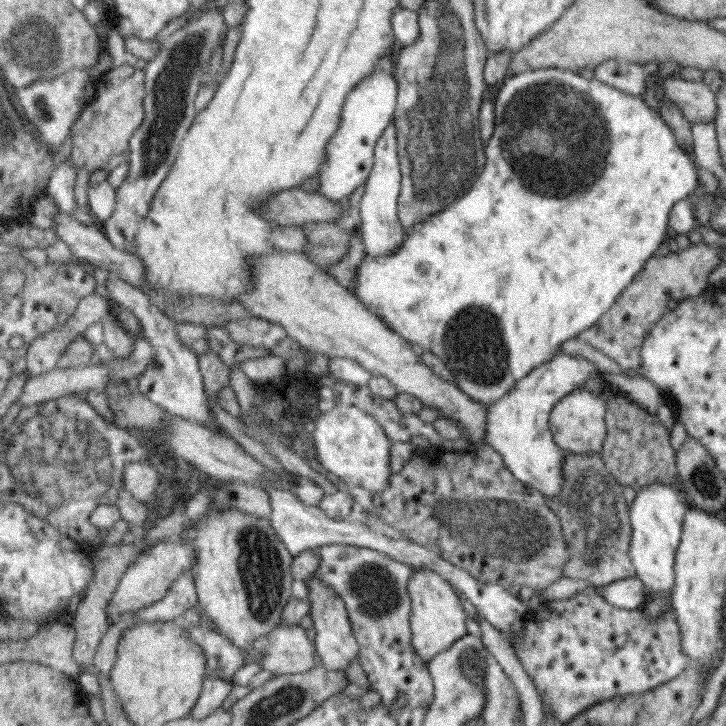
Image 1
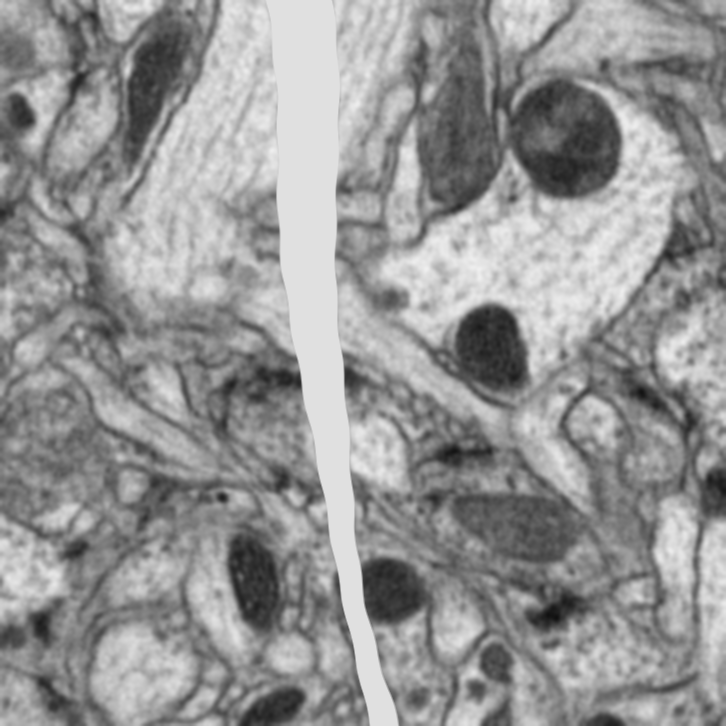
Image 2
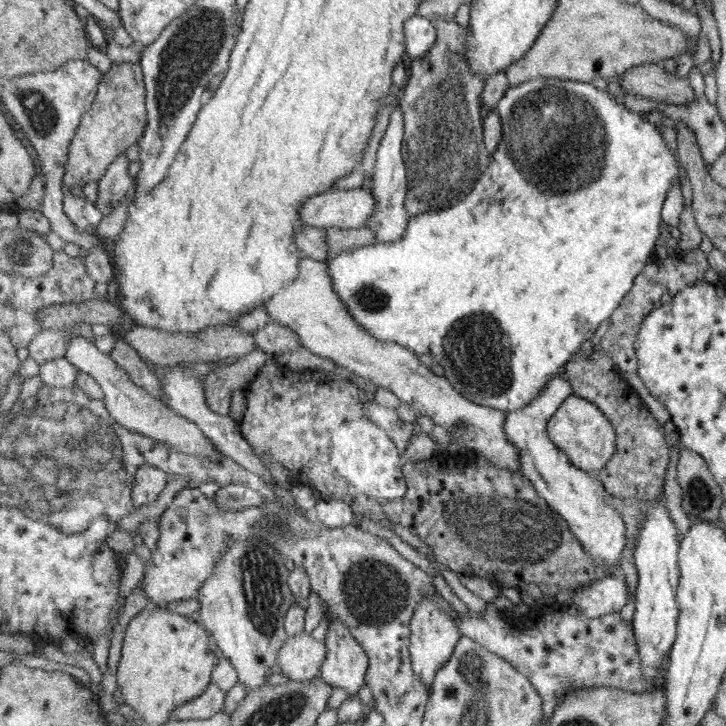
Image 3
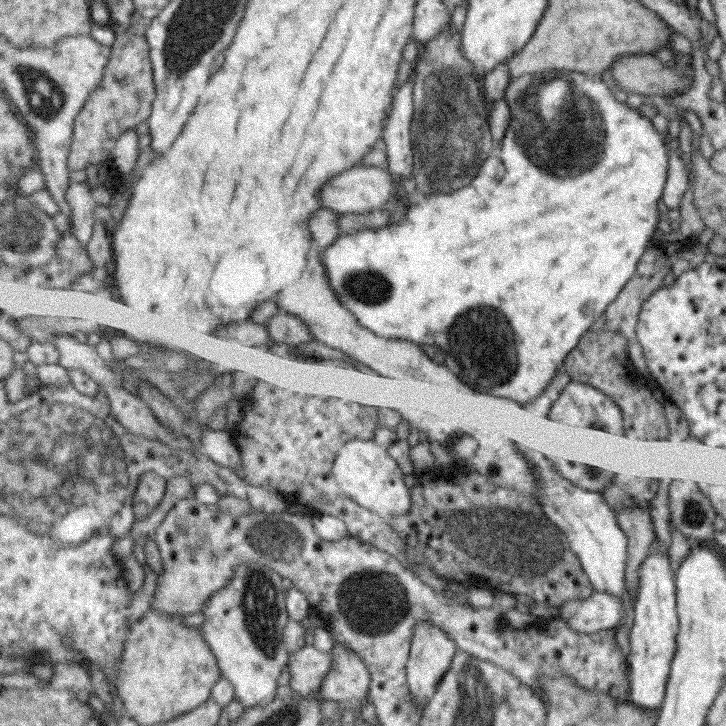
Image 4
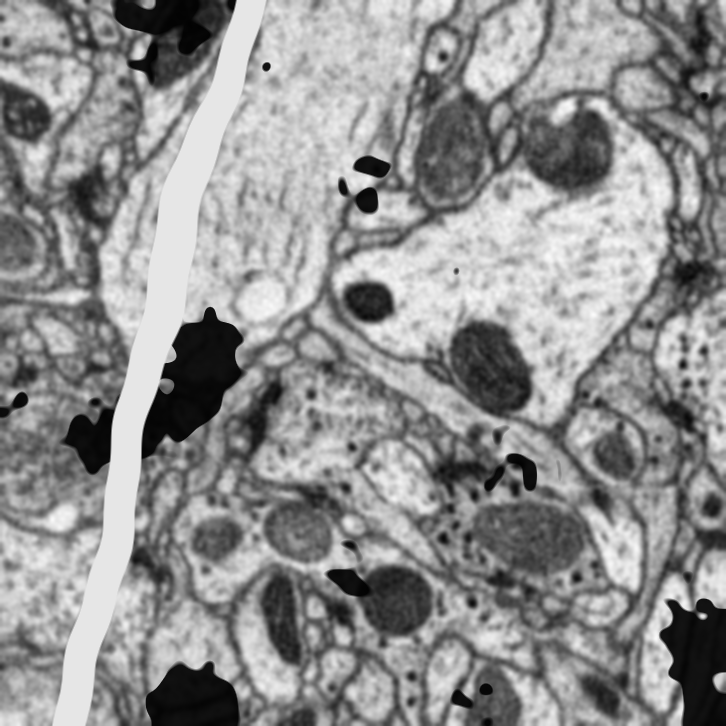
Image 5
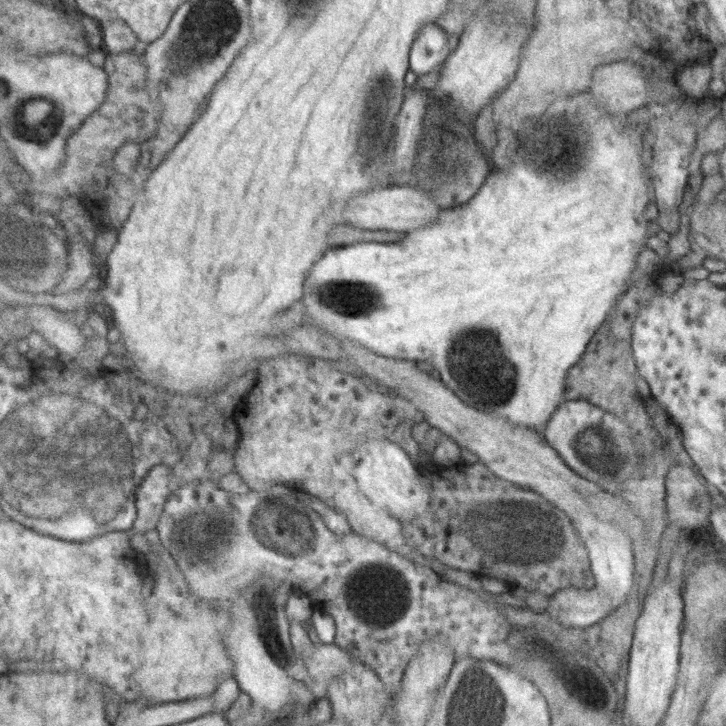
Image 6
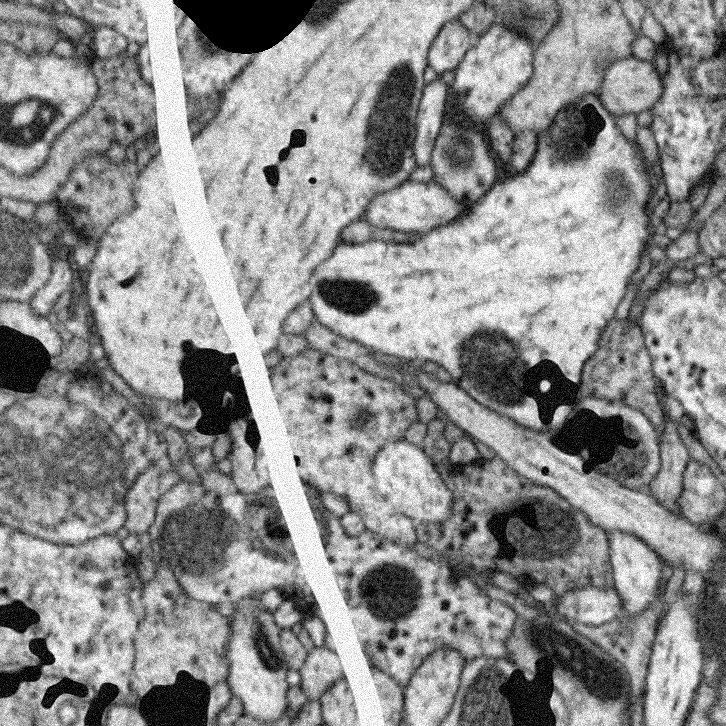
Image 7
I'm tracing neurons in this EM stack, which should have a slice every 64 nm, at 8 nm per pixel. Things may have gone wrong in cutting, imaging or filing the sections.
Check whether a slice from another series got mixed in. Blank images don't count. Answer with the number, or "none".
none

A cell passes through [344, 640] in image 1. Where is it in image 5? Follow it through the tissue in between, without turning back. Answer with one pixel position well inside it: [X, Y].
[372, 695]

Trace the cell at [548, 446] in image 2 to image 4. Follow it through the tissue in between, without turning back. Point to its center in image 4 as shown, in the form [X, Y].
[600, 543]

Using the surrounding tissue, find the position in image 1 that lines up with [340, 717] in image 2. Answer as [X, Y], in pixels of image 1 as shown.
[346, 716]

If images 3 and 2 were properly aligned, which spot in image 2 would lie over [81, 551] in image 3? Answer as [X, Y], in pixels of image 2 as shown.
[60, 553]

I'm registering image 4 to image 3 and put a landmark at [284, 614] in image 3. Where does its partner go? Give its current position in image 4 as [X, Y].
[282, 625]

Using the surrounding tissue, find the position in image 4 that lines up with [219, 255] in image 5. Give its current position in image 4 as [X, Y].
[198, 233]

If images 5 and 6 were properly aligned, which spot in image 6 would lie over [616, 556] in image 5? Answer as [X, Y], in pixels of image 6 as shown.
[602, 552]

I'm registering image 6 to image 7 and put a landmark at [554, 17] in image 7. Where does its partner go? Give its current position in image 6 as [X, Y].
[536, 21]

